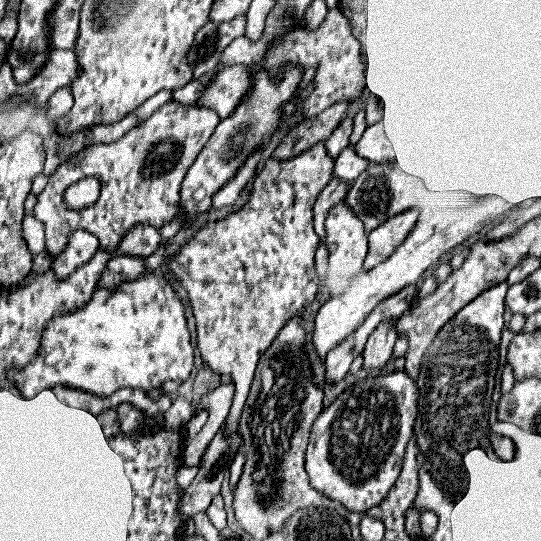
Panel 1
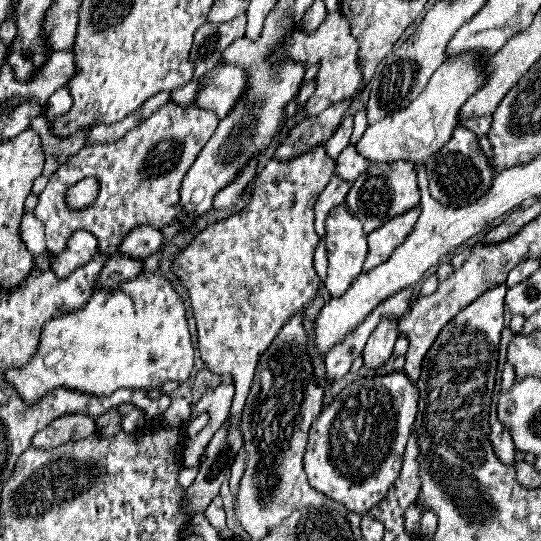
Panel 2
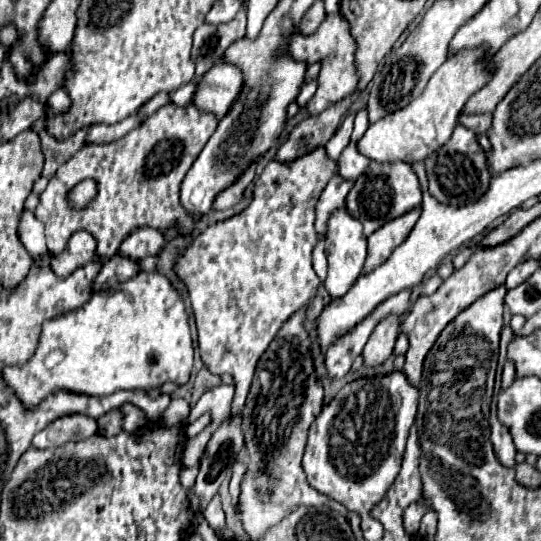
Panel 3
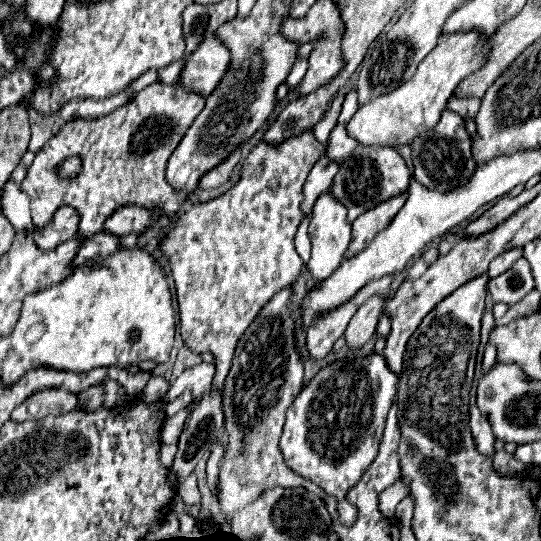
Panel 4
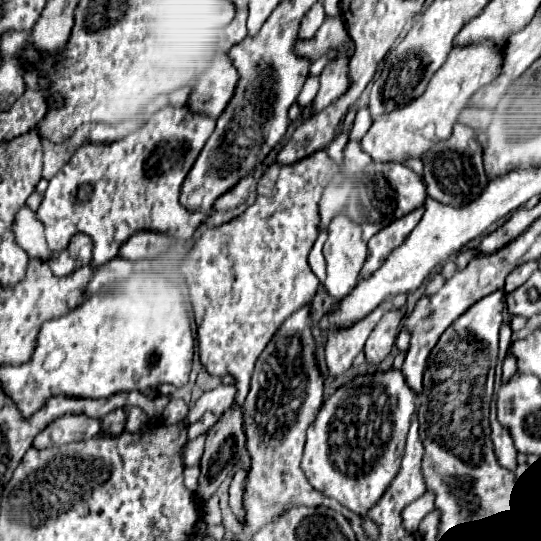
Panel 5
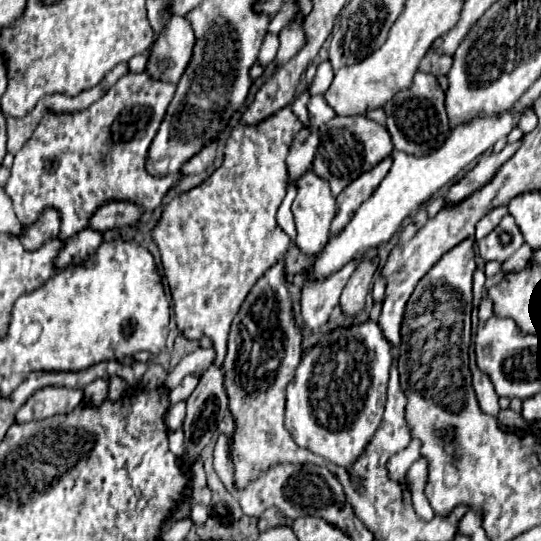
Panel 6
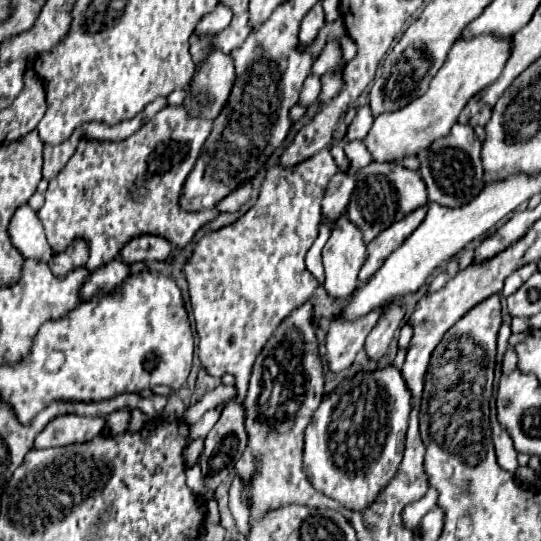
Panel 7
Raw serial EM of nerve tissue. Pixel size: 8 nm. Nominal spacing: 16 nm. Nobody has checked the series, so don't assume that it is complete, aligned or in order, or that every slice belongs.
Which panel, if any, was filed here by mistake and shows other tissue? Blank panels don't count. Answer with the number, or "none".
none

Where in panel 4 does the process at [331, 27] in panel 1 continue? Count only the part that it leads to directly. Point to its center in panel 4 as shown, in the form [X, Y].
[324, 22]

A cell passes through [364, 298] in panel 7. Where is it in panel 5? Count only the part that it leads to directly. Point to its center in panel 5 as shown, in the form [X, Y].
[445, 230]

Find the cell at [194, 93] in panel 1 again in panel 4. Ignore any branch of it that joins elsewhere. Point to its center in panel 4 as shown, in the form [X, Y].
[169, 75]

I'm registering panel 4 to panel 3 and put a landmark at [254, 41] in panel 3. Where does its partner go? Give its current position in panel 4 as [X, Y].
[245, 21]

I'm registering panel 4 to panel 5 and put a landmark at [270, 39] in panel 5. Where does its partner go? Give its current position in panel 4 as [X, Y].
[261, 19]

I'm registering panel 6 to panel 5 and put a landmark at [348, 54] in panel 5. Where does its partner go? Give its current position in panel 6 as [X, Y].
[305, 10]

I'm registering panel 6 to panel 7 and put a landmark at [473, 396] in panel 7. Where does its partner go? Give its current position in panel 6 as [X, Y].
[451, 343]

